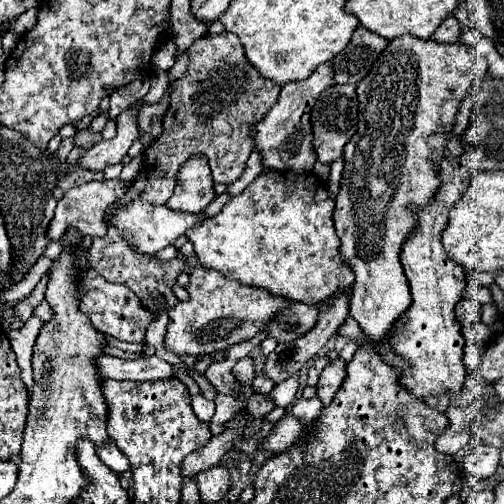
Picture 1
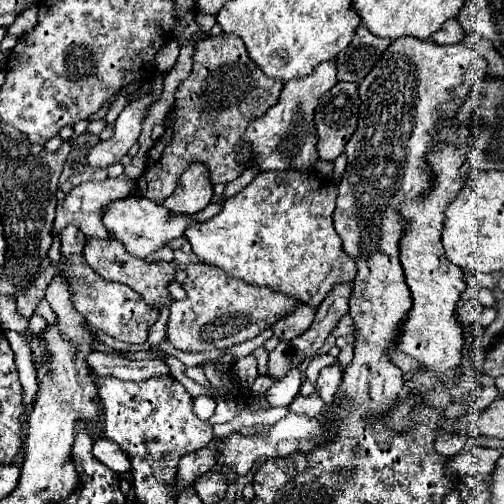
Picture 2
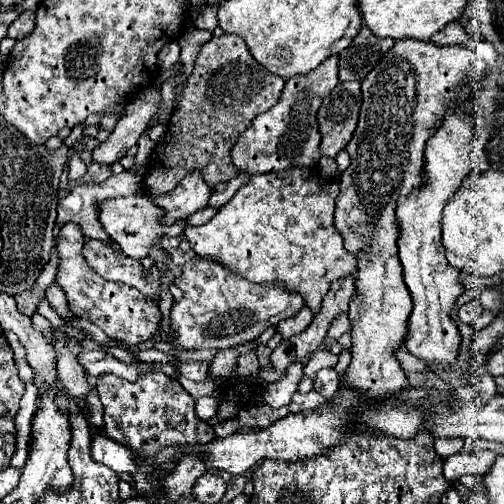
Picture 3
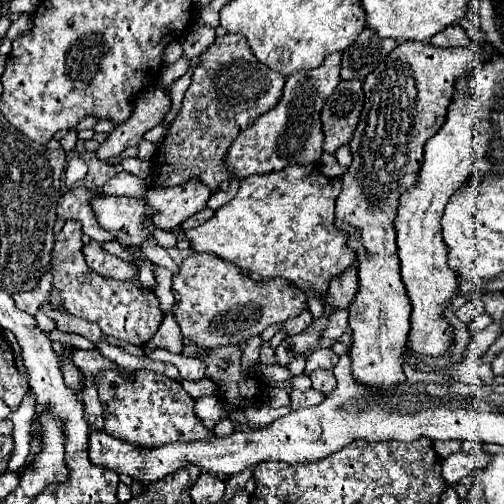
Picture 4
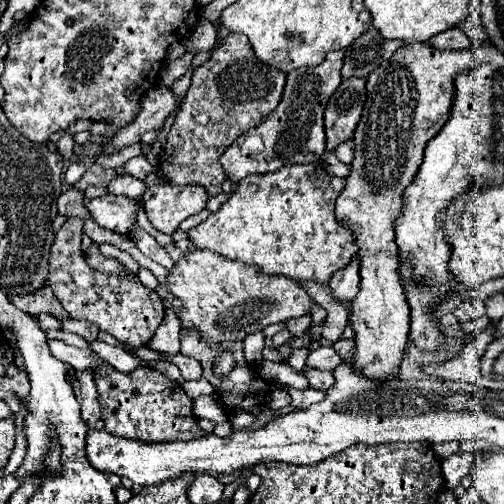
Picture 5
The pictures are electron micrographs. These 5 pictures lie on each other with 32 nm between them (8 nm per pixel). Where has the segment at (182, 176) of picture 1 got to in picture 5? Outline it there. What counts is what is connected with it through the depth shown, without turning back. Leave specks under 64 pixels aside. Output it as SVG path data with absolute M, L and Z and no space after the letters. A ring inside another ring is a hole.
M162 182L146 188L142 202L150 224L164 234L174 234L182 220L206 208L208 194L202 186L172 186Z

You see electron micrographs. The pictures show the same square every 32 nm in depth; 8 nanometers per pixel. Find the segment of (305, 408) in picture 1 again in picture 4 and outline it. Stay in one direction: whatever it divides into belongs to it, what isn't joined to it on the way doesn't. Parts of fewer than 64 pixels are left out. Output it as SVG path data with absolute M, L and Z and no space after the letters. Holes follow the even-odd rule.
M314 388L306 390L306 392L300 392L300 390L292 390L292 408L298 410L298 408L310 408L310 406L316 406L324 400L324 394L322 392L316 392Z

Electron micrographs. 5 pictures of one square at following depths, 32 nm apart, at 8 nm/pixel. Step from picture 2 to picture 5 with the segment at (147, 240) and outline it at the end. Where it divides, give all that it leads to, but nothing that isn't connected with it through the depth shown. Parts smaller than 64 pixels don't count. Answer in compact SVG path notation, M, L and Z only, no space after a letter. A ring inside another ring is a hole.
M102 196L96 200L84 200L84 208L90 212L90 218L108 230L120 232L124 236L132 238L132 224L136 222L136 210L138 204L126 196Z

